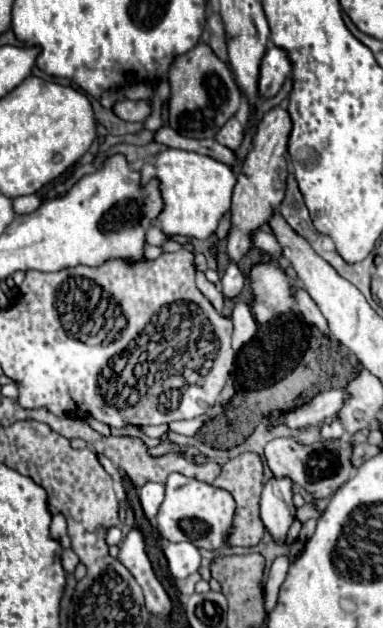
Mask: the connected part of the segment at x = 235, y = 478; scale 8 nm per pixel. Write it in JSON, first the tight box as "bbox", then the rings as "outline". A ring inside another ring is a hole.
{"bbox":[213,453,265,547],"outline":[[[243,453],[239,457],[231,459],[227,465],[223,465],[223,471],[213,485],[217,485],[219,489],[227,489],[237,501],[237,513],[235,513],[235,521],[233,521],[233,531],[229,535],[229,543],[231,545],[241,545],[241,547],[257,545],[261,541],[263,533],[265,533],[265,527],[259,519],[259,497],[261,497],[261,491],[263,491],[263,463],[261,463],[261,457],[257,453]]]}

